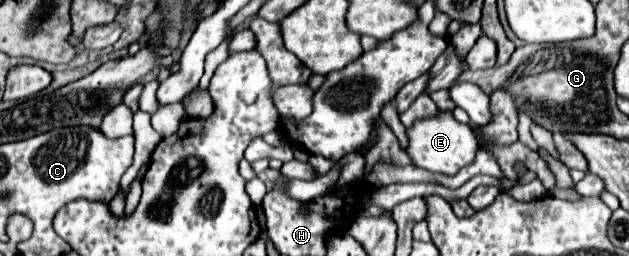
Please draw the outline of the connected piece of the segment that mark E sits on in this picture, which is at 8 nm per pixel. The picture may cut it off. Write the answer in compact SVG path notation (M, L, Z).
M438 112L432 118L422 118L416 120L408 130L408 156L412 160L414 166L430 170L430 172L440 172L440 174L456 174L462 166L470 164L476 156L478 140L472 134L472 128L468 124L460 124L458 120L454 120L452 112Z

